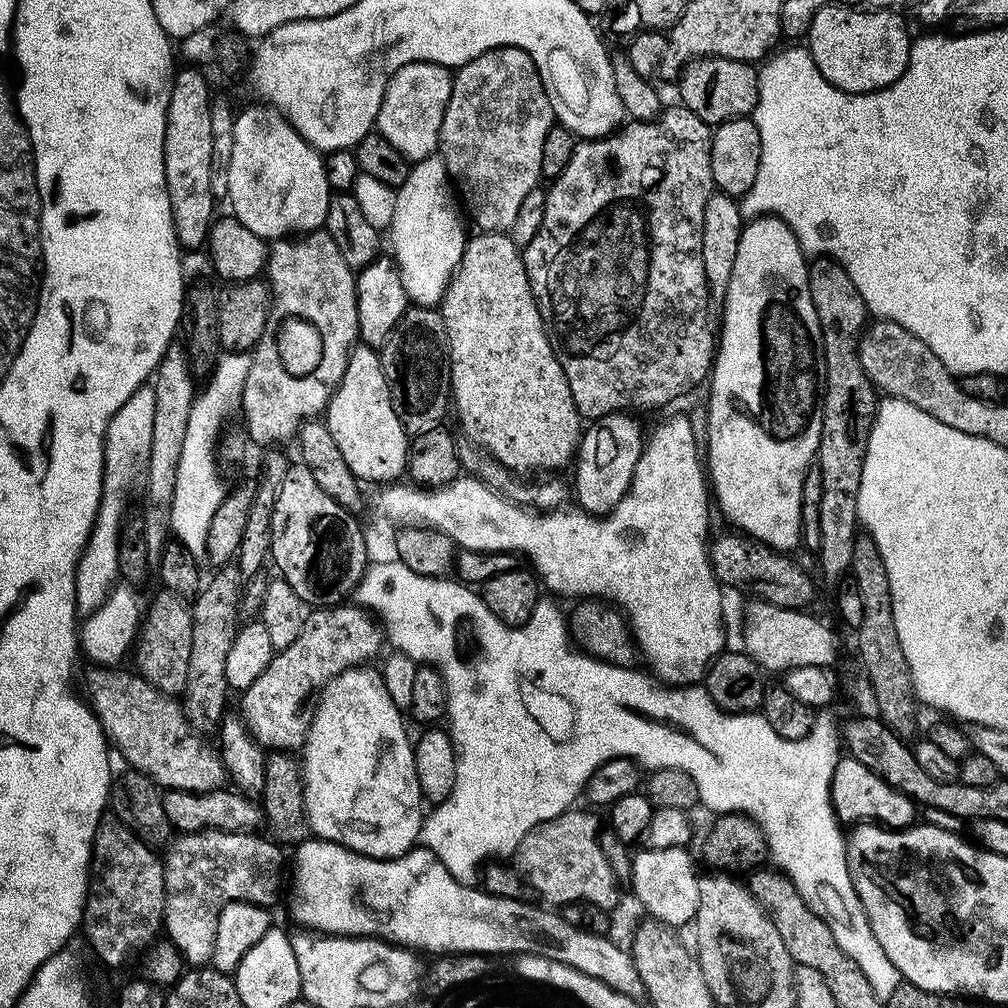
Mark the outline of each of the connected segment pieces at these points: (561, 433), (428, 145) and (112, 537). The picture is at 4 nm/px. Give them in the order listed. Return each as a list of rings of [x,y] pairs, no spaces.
[[[480,232],[479,234],[473,235],[467,246],[464,248],[464,254],[460,259],[460,265],[456,268],[456,273],[453,274],[452,280],[448,283],[448,288],[444,292],[444,296],[439,302],[438,311],[440,317],[444,319],[446,322],[446,334],[448,335],[448,365],[450,366],[450,370],[452,371],[452,394],[450,397],[451,403],[454,405],[454,416],[456,412],[456,416],[460,419],[460,428],[465,432],[467,439],[471,441],[471,443],[485,449],[489,456],[492,456],[493,459],[497,461],[503,468],[508,469],[509,472],[513,474],[524,474],[520,472],[540,472],[536,474],[548,474],[551,468],[560,468],[564,463],[571,461],[573,457],[577,455],[578,445],[581,441],[582,435],[582,418],[578,414],[578,410],[574,406],[574,398],[570,398],[570,382],[566,382],[566,374],[562,370],[562,366],[558,362],[558,358],[554,354],[554,350],[550,346],[550,342],[548,341],[548,335],[546,334],[546,330],[544,329],[544,323],[542,322],[542,318],[540,317],[540,311],[538,310],[538,306],[536,305],[536,299],[534,298],[534,294],[530,290],[530,282],[528,281],[528,275],[526,274],[526,266],[524,265],[524,258],[522,255],[522,249],[519,248],[513,242],[512,238],[505,233],[502,232]]]
[[[419,60],[402,66],[392,75],[378,110],[376,128],[386,142],[396,147],[409,161],[424,160],[437,151],[440,127],[450,102],[453,73],[434,62]]]
[[[145,386],[137,390],[114,414],[104,431],[102,453],[102,475],[104,492],[92,532],[88,535],[88,545],[76,563],[76,607],[81,613],[89,614],[107,598],[110,589],[117,583],[119,570],[119,544],[122,539],[120,519],[128,504],[128,491],[136,484],[136,479],[145,475],[150,450],[152,449],[152,427],[154,426],[154,394]]]

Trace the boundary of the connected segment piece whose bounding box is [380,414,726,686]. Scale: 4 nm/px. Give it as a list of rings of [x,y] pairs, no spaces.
[[[684,414],[672,416],[669,420],[664,420],[647,437],[643,445],[643,452],[637,460],[637,466],[633,471],[632,481],[629,488],[624,493],[624,497],[612,508],[608,515],[592,515],[575,507],[561,506],[555,510],[536,511],[529,510],[521,505],[514,504],[510,500],[505,500],[499,492],[493,492],[480,480],[475,480],[469,476],[460,476],[448,485],[439,489],[423,489],[412,484],[392,484],[385,487],[380,498],[380,508],[383,514],[396,526],[420,526],[434,528],[437,532],[446,534],[457,547],[466,548],[478,552],[508,552],[525,556],[534,569],[539,583],[544,584],[552,592],[557,592],[560,596],[576,596],[572,598],[599,598],[609,605],[615,606],[622,613],[629,629],[631,639],[634,641],[639,655],[652,669],[651,675],[657,681],[668,686],[692,686],[703,681],[704,673],[707,672],[709,664],[713,659],[725,651],[724,644],[724,608],[720,605],[720,591],[722,585],[712,573],[712,561],[710,559],[710,546],[708,536],[708,504],[710,508],[710,484],[706,479],[706,468],[702,463],[702,456],[695,449],[694,435],[690,428],[690,422]]]

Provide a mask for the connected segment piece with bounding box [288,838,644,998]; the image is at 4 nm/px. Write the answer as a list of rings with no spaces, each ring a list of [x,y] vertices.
[[[311,838],[295,845],[294,852],[296,873],[290,876],[292,897],[288,900],[288,908],[301,929],[330,936],[379,938],[409,950],[425,948],[428,952],[436,952],[432,954],[478,952],[495,958],[507,952],[533,952],[555,963],[574,966],[582,970],[582,974],[590,974],[590,978],[598,978],[606,982],[606,986],[627,996],[644,996],[642,978],[627,947],[619,948],[608,936],[590,934],[570,926],[564,915],[551,907],[539,908],[536,902],[494,896],[483,887],[472,888],[476,886],[452,876],[448,867],[426,847],[417,846],[394,860],[375,860],[373,856],[364,856],[361,852],[343,848],[332,840]]]

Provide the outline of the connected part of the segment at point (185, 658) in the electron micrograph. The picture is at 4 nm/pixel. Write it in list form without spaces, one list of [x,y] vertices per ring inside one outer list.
[[[167,590],[148,604],[134,644],[139,675],[165,696],[179,697],[190,674],[190,642],[192,641],[192,610],[183,597]]]

